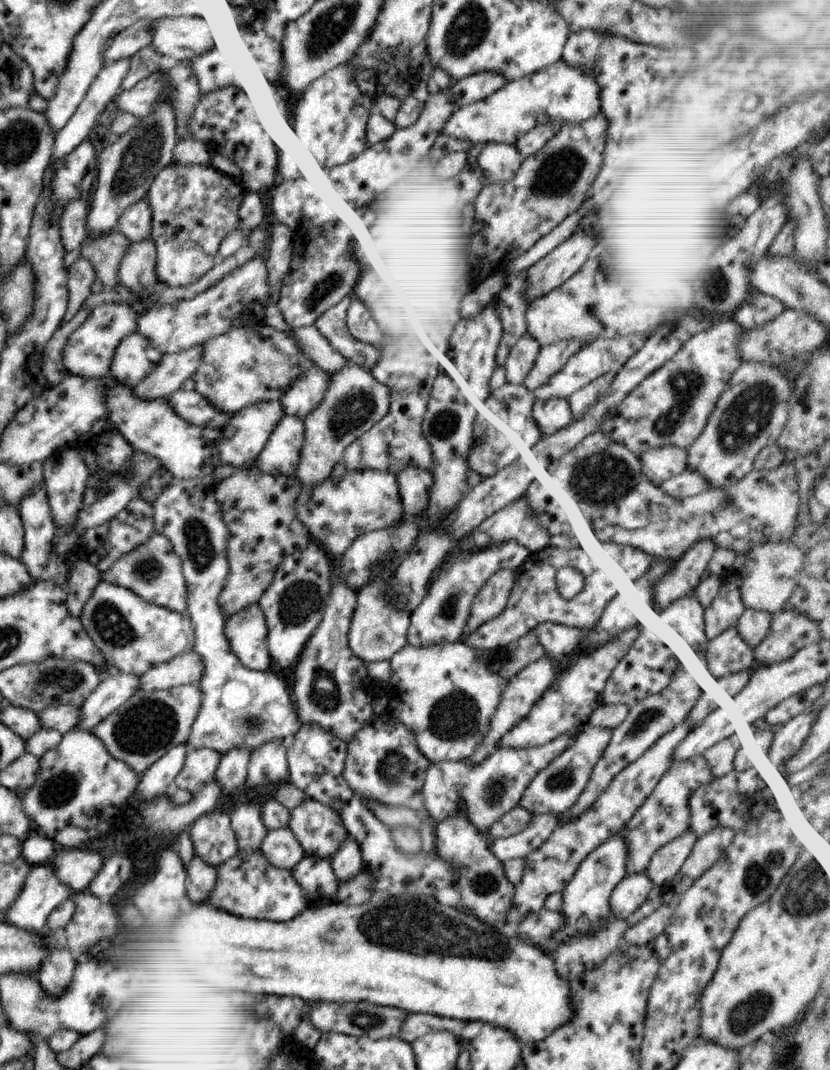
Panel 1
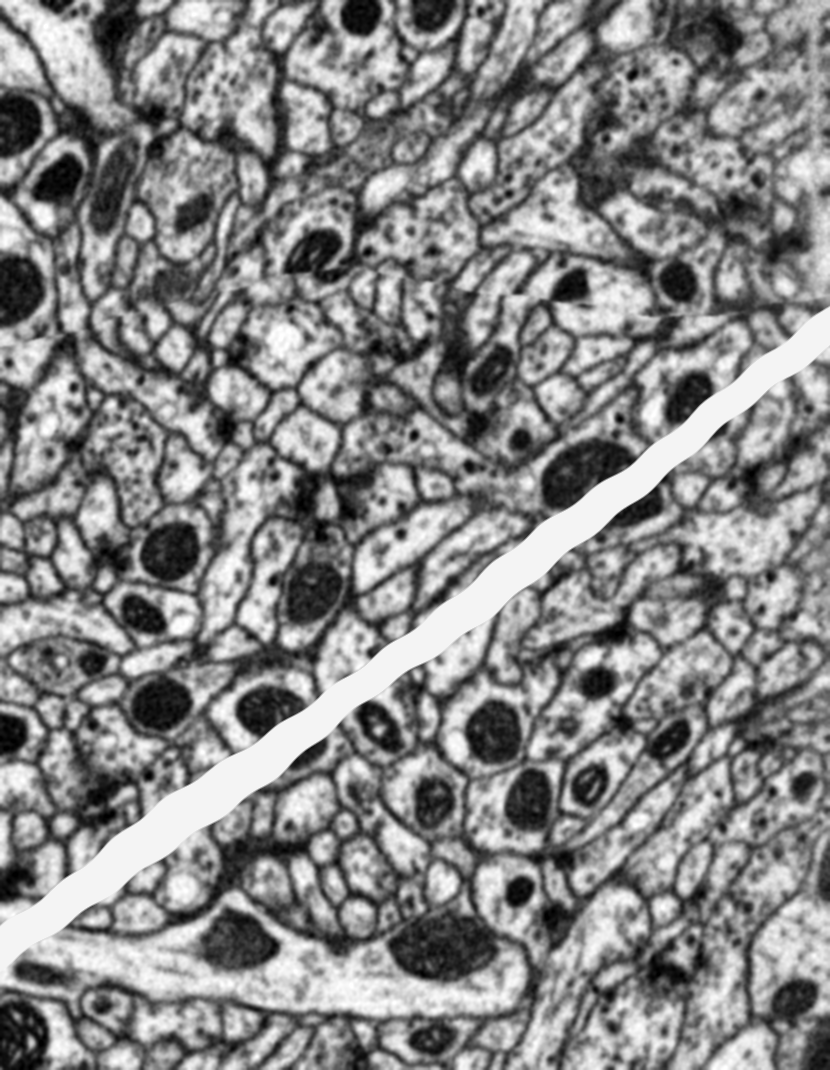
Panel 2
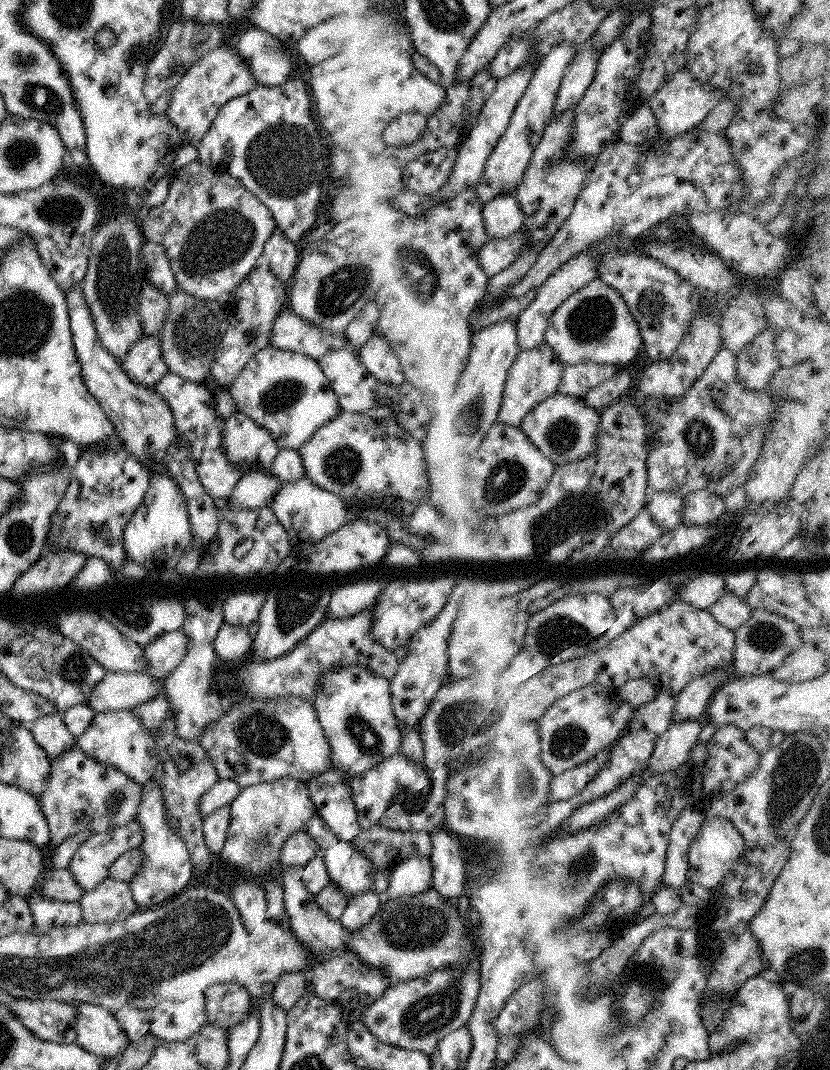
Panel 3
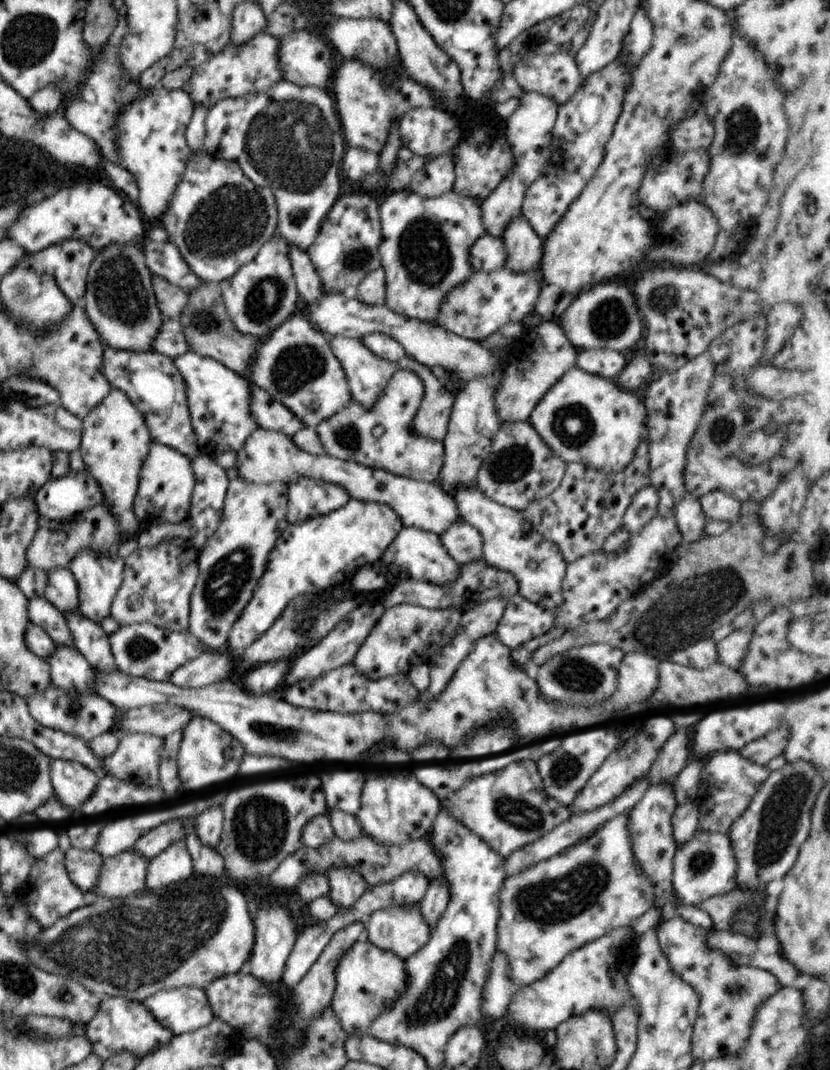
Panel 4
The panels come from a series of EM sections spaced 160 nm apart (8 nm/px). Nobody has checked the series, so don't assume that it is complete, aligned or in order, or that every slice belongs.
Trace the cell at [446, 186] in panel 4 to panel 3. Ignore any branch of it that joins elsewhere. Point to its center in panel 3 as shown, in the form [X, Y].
[426, 176]

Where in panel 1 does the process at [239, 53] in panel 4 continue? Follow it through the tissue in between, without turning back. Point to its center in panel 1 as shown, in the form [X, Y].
[177, 83]

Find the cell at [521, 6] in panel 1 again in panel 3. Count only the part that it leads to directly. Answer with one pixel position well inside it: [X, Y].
[444, 12]

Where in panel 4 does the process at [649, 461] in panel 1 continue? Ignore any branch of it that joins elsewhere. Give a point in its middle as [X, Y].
[690, 516]

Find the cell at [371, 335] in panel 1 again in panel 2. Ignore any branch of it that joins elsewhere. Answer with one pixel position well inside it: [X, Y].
[363, 289]

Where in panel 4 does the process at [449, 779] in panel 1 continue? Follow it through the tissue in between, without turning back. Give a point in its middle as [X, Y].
[507, 811]

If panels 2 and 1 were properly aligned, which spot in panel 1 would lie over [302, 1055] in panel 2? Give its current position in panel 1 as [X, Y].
[255, 1036]

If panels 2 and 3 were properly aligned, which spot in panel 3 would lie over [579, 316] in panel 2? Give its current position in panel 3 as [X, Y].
[566, 344]

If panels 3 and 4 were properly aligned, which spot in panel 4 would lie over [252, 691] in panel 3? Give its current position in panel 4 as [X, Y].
[263, 713]

